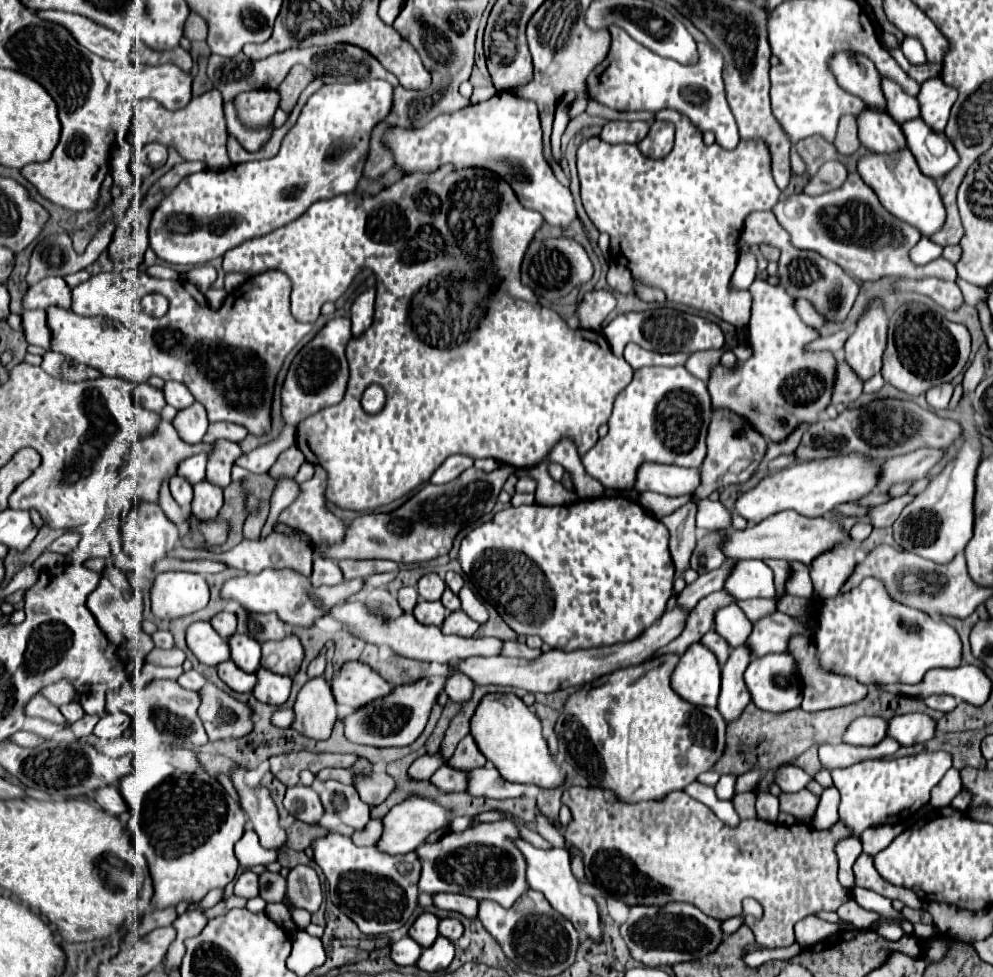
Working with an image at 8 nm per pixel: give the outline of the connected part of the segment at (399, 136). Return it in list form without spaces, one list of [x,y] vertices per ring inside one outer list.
[[[499,92],[487,102],[471,104],[455,114],[445,114],[445,124],[439,124],[437,116],[423,128],[387,128],[381,142],[403,174],[431,174],[444,164],[453,164],[455,168],[487,168],[501,176],[515,190],[519,202],[539,212],[547,224],[565,228],[577,218],[569,188],[557,182],[551,166],[543,158],[537,106],[511,92]]]

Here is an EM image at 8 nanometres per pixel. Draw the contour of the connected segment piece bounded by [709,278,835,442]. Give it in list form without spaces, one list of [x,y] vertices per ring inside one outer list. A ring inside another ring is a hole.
[[[761,278],[749,286],[753,304],[751,304],[751,322],[749,322],[749,344],[753,356],[747,362],[739,362],[737,370],[727,370],[715,366],[711,372],[709,394],[715,408],[729,408],[739,416],[747,418],[751,426],[759,430],[765,438],[773,442],[785,440],[799,422],[819,420],[819,412],[825,410],[831,402],[833,380],[835,380],[835,358],[831,352],[807,352],[805,346],[817,338],[817,332],[801,322],[799,314],[793,308],[793,298],[783,290],[783,286],[771,286]]]

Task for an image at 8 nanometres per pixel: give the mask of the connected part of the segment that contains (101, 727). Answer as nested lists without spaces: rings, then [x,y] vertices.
[[[123,712],[105,714],[97,722],[93,734],[101,740],[113,740],[113,738],[119,738],[129,726],[131,726],[131,718],[127,714],[123,714]]]

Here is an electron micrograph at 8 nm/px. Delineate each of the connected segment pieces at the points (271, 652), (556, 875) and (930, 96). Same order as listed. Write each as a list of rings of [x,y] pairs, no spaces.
[[[295,634],[277,642],[261,644],[261,666],[283,676],[295,676],[303,660],[303,646]]]
[[[517,840],[519,850],[523,852],[525,860],[527,860],[527,882],[531,888],[539,890],[549,902],[551,906],[561,912],[573,926],[577,932],[583,932],[589,940],[593,942],[601,942],[603,938],[603,930],[599,924],[599,912],[597,912],[597,904],[591,896],[581,894],[579,890],[579,882],[577,878],[571,874],[571,866],[569,866],[569,852],[565,848],[551,848],[551,850],[539,850],[533,848],[529,842],[525,840]]]
[[[931,78],[921,84],[921,92],[917,94],[917,100],[923,120],[935,132],[943,132],[949,120],[951,106],[957,100],[957,90],[947,86],[941,78]]]

